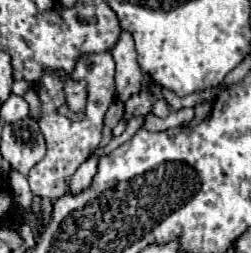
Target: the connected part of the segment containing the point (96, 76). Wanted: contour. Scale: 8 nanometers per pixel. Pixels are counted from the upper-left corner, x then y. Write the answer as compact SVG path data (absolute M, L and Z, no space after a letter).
M108 50L98 52L98 54L80 54L76 68L70 74L72 80L84 80L86 82L86 90L88 90L88 104L84 110L84 118L74 122L70 118L66 118L64 114L58 112L60 106L66 104L66 84L68 78L62 70L54 70L54 72L44 72L40 78L40 86L38 86L38 96L42 102L42 118L38 120L40 130L46 138L46 156L44 160L40 160L32 170L30 170L30 190L34 196L38 198L48 198L48 200L58 200L64 194L68 194L70 190L70 178L76 172L76 168L88 160L88 154L92 154L92 150L100 144L102 140L102 128L104 128L104 116L106 110L110 108L110 104L116 100L116 86L114 86L114 60L112 54Z

